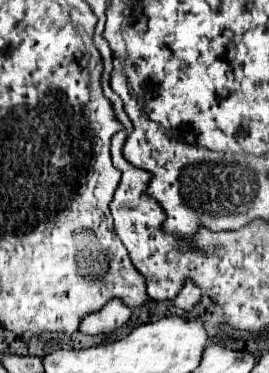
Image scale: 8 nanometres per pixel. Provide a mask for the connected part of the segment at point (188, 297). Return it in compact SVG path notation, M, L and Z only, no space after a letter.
M185 282L183 290L177 294L173 304L185 312L191 312L199 300L201 300L201 290L197 286L193 286L193 282Z

